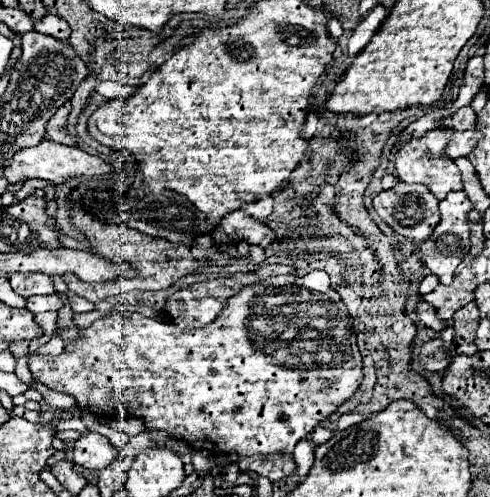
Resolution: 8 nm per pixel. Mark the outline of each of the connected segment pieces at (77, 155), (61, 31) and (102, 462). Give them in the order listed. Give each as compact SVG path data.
M45 138L33 148L17 150L17 154L13 154L13 162L9 162L9 166L5 168L5 178L11 184L15 184L19 180L29 180L29 178L43 178L47 182L61 184L63 180L73 178L73 176L101 176L101 174L111 174L111 166L105 164L99 156L91 156L91 154L83 152L81 148L57 144L57 142L45 140Z
M47 14L47 16L43 16L39 22L35 22L33 30L35 30L35 32L41 32L41 34L47 34L47 36L53 36L53 38L63 40L63 42L65 42L65 40L69 38L69 34L71 34L69 24L67 24L63 18L57 18L57 16L53 16L53 14Z
M97 432L81 434L73 444L73 462L91 470L103 470L117 458L117 450Z

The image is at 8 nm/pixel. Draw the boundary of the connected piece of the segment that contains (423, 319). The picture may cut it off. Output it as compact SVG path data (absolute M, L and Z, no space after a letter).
M419 300L417 310L415 310L415 316L417 316L417 320L419 320L423 326L427 326L427 328L431 328L431 330L435 330L435 332L439 332L439 330L445 328L445 324L435 316L435 308L429 306L425 300Z

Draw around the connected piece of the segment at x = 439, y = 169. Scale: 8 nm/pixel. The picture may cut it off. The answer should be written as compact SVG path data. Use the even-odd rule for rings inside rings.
M437 128L437 130L431 130L429 134L425 134L423 138L415 140L415 146L411 146L411 142L403 142L395 154L395 170L397 170L399 180L401 182L421 182L439 200L443 200L453 190L461 190L463 184L461 184L459 168L455 166L455 162L451 158L445 158L445 146L453 138L453 134L455 134L455 130Z

